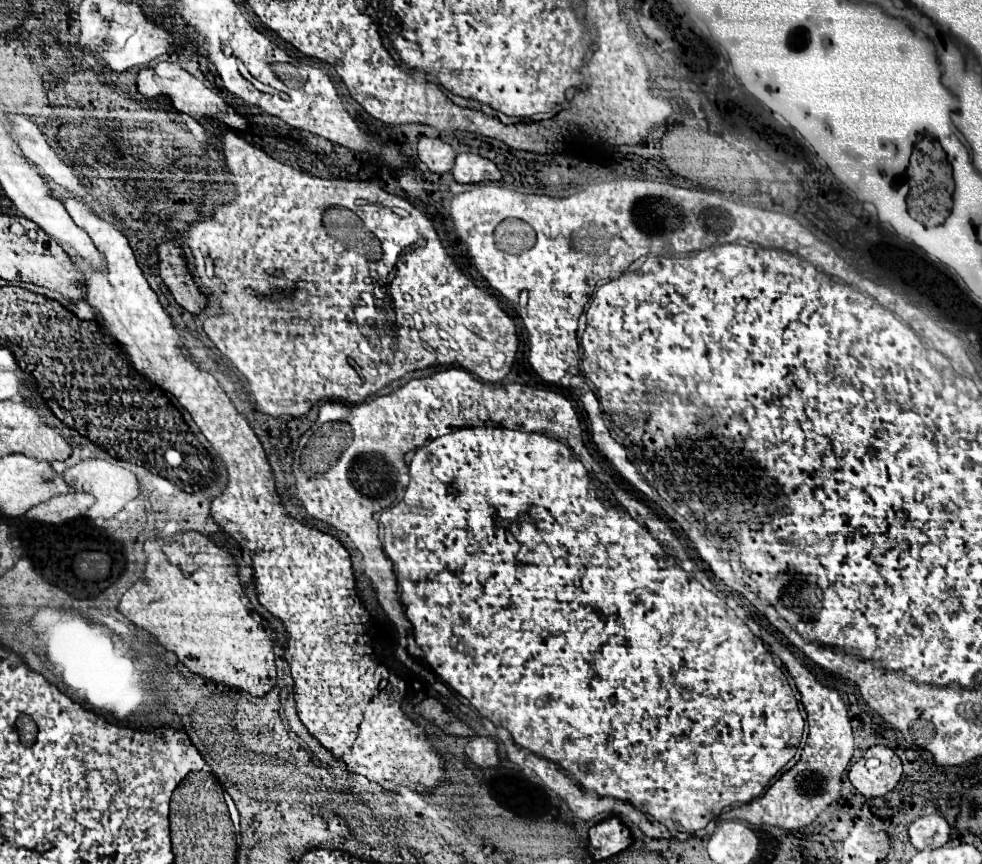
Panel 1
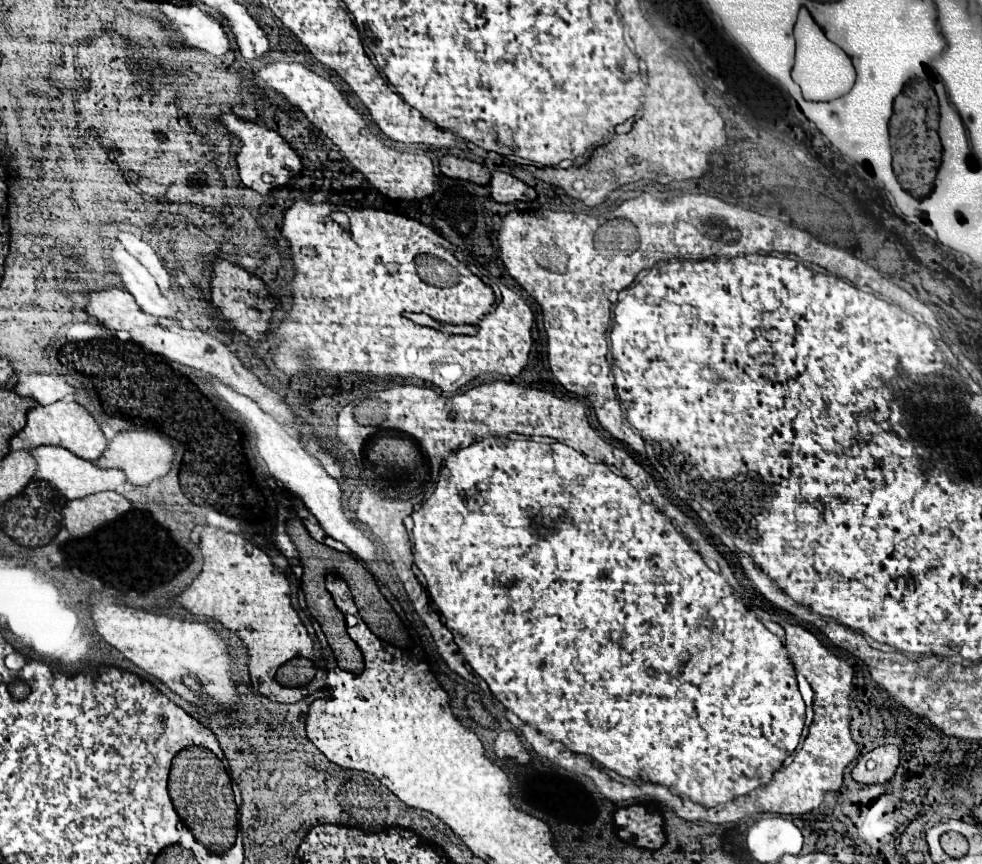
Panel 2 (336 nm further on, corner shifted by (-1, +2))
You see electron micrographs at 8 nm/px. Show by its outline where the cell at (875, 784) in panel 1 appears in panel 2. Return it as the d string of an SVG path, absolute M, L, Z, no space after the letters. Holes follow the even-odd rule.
M879 746L879 748L875 748L875 750L871 750L871 752L867 752L865 756L859 758L851 776L857 782L863 782L863 784L887 782L895 774L899 758L901 758L901 754L899 754L897 746ZM867 760L875 760L877 766L873 770L867 770L867 766L865 766Z

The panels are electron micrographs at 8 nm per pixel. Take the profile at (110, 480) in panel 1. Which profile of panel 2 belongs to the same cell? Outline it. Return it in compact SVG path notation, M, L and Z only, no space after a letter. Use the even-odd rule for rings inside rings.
M125 430L119 432L107 446L107 450L95 460L99 468L121 468L125 478L133 486L147 486L157 478L163 478L173 460L173 448L153 432L139 432L139 430Z

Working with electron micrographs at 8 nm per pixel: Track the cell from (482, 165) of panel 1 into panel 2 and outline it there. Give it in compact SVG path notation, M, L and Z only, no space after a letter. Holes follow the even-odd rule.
M491 172L491 180L487 184L491 198L495 202L515 202L515 200L535 200L535 190L525 182L513 178L505 172Z

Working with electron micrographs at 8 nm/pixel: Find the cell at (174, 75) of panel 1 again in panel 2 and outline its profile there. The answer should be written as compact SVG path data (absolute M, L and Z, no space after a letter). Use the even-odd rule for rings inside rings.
M225 112L219 114L217 120L229 130L233 132L239 140L241 140L241 148L237 152L237 168L239 168L239 176L241 182L253 190L257 190L259 194L267 194L271 188L277 186L285 186L291 176L295 176L301 170L301 160L299 156L291 150L291 146L273 130L265 128L263 124L255 124L253 120L243 120L237 118L233 112ZM271 176L271 180L267 178Z

